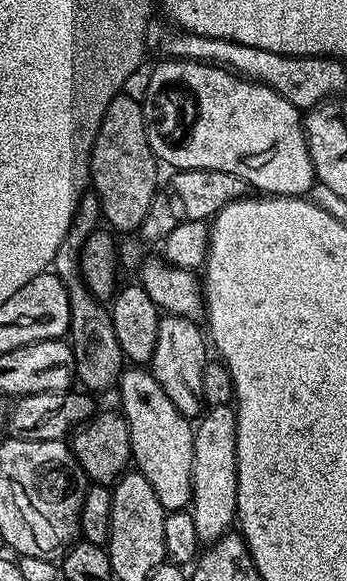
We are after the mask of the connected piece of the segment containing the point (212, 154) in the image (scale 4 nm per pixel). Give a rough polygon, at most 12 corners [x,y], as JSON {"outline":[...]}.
{"outline":[[203,62],[215,96],[157,116],[153,155],[247,179],[247,156],[305,156],[302,109]]}

